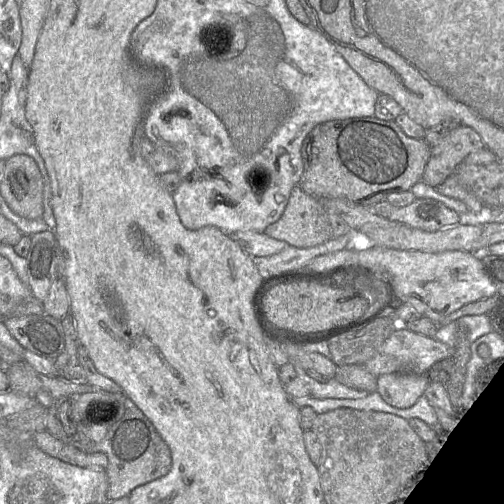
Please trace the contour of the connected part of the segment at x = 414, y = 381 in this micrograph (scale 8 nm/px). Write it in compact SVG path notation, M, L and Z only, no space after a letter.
M389 373L378 377L377 391L388 404L409 408L424 395L430 382L427 374Z

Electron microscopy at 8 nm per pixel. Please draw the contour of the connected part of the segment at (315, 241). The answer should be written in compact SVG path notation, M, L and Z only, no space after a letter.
M298 185L293 188L282 216L263 233L297 248L314 247L333 237L323 200L307 194Z

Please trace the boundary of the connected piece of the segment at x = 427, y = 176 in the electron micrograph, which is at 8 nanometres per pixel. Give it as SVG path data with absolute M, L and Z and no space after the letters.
M459 125L449 132L444 140L431 148L431 157L426 165L422 180L431 187L437 187L450 177L457 167L471 154L485 148L480 135L470 127Z

